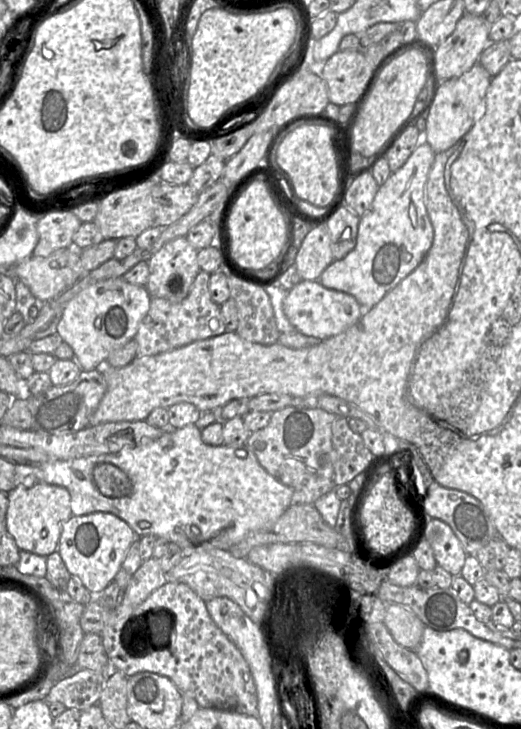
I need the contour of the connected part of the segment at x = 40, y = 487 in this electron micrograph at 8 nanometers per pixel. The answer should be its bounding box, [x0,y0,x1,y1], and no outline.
[6,482,71,557]

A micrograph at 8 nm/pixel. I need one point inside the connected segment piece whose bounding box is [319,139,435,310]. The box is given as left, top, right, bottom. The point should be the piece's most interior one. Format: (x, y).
(394, 235)

